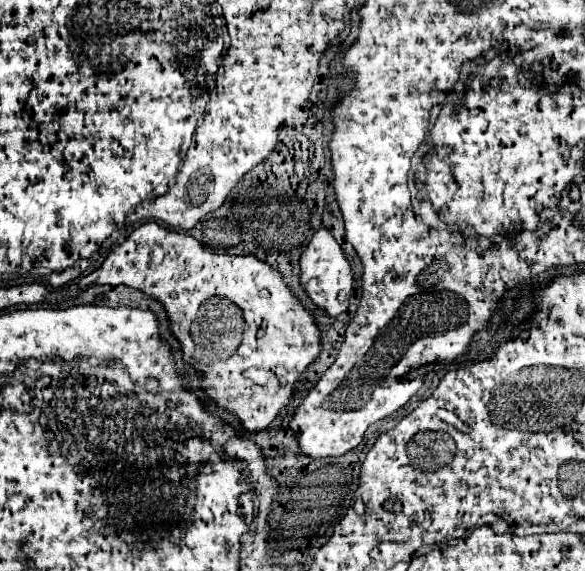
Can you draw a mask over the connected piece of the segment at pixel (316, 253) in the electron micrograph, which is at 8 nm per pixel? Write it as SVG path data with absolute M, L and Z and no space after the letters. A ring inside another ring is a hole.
M319 229L315 237L311 239L309 247L301 255L301 275L299 275L301 287L307 293L307 297L325 311L329 317L339 317L347 305L339 301L341 293L351 293L353 291L353 273L349 267L349 261L341 249L341 245L333 239L329 229Z

